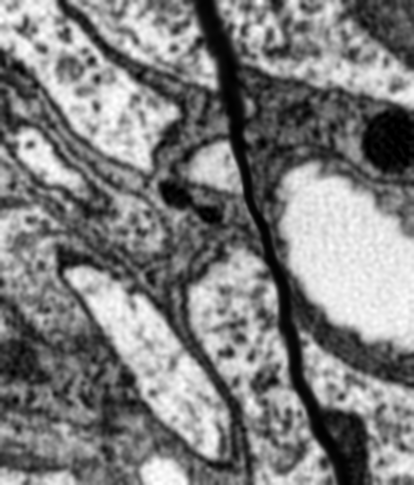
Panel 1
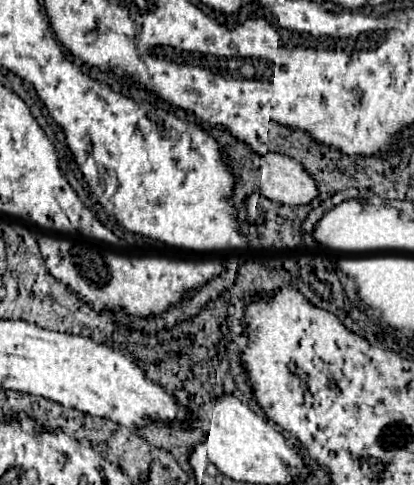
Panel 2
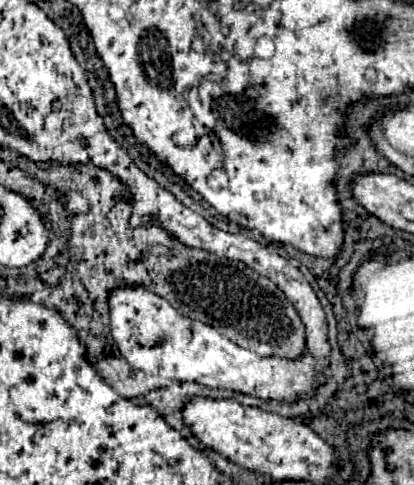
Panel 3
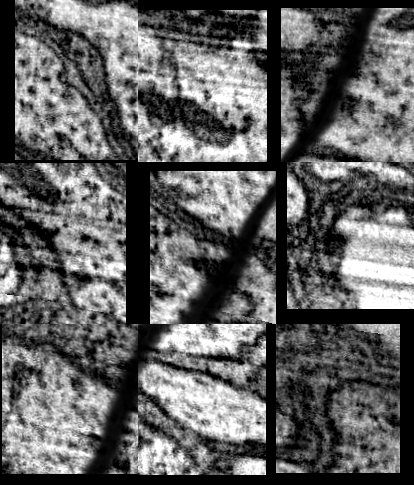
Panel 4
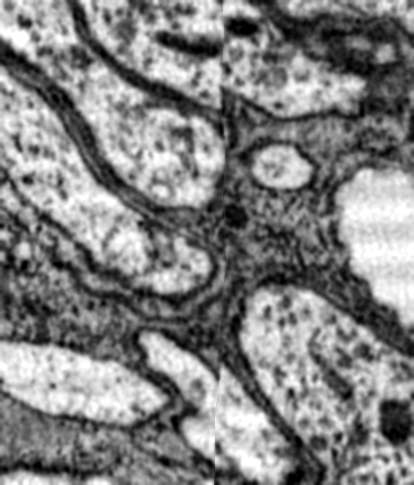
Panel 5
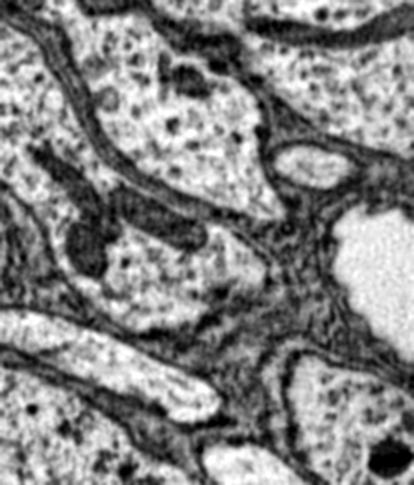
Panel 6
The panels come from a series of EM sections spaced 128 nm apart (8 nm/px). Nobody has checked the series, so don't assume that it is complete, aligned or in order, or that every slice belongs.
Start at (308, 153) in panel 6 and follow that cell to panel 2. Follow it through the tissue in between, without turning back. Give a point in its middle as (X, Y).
(280, 179)

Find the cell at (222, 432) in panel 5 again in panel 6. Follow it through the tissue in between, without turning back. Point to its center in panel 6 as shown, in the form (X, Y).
(243, 467)

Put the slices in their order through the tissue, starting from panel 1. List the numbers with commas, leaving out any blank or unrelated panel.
1, 5, 2, 6, 4, 3

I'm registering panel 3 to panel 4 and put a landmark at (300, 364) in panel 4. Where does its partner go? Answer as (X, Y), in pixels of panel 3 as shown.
(303, 382)

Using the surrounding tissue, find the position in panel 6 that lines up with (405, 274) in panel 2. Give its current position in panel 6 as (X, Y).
(394, 297)

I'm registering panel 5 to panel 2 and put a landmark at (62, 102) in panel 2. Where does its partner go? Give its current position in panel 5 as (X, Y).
(92, 90)

